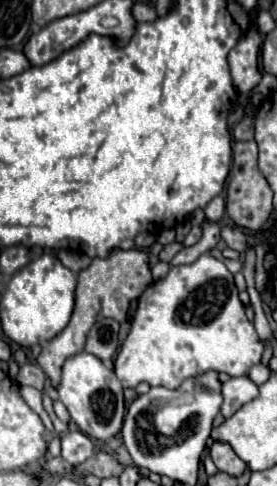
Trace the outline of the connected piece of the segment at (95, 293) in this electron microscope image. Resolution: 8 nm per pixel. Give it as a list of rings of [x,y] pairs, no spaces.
[[[113,248],[107,258],[95,258],[89,264],[89,268],[79,272],[77,290],[75,290],[75,310],[73,310],[71,322],[59,336],[55,336],[55,340],[49,342],[49,346],[43,348],[43,352],[37,358],[37,364],[53,380],[53,386],[59,384],[63,362],[69,356],[75,356],[83,350],[85,336],[87,336],[91,324],[95,324],[95,320],[101,320],[107,316],[115,318],[117,322],[123,322],[127,316],[127,310],[129,310],[129,302],[133,298],[139,298],[141,292],[151,282],[153,282],[153,278],[151,278],[151,268],[149,268],[149,256],[147,256],[147,252],[137,250],[137,248],[131,248],[131,250]]]

